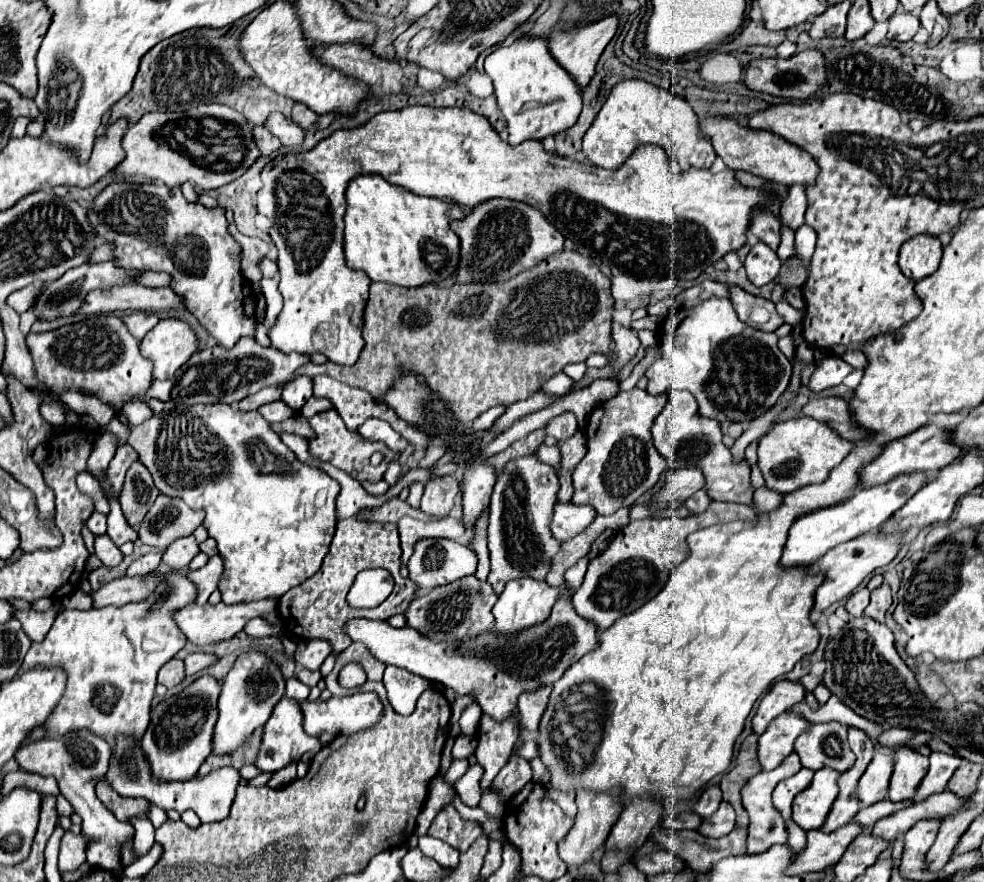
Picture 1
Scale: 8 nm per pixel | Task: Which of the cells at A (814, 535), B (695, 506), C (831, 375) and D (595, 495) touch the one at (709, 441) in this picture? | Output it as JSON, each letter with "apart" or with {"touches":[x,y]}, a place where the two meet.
{"A":"apart","B":{"touches":[708,494]},"C":"apart","D":{"touches":[651,434]}}

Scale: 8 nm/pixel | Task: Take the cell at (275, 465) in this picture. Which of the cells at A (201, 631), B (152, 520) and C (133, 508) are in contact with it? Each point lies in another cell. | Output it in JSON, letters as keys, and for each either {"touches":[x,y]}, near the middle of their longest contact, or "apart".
{"A":{"touches":[248,601]},"B":{"touches":[187,504]},"C":{"touches":[151,475]}}

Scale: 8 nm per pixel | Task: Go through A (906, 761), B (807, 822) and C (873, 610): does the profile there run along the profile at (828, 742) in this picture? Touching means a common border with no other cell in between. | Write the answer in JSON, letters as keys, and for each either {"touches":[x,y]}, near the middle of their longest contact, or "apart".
{"A":"apart","B":{"touches":[828,767]},"C":"apart"}

